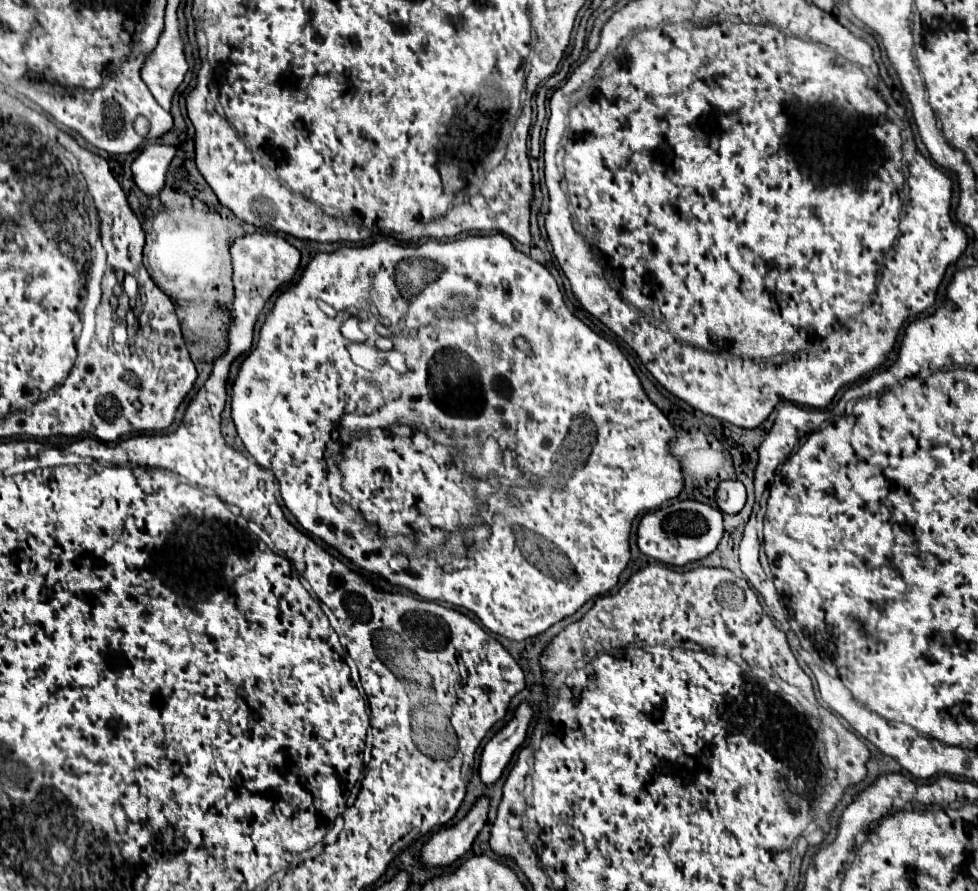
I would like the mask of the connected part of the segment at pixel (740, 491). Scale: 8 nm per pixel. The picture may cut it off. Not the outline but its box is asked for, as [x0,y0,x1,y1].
[716,480,746,514]

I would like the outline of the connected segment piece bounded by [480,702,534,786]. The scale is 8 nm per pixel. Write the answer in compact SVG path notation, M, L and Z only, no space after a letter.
M522 702L514 710L512 720L508 724L504 724L492 736L492 740L484 746L484 754L480 760L480 778L486 786L494 784L502 776L514 750L524 742L528 724L532 722L532 716L534 716L532 706L528 702Z

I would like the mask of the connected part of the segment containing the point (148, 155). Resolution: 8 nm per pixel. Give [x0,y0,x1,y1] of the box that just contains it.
[132,142,176,194]

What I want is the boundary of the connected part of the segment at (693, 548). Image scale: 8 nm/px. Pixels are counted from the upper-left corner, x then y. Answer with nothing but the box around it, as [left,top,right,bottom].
[638,500,722,566]

